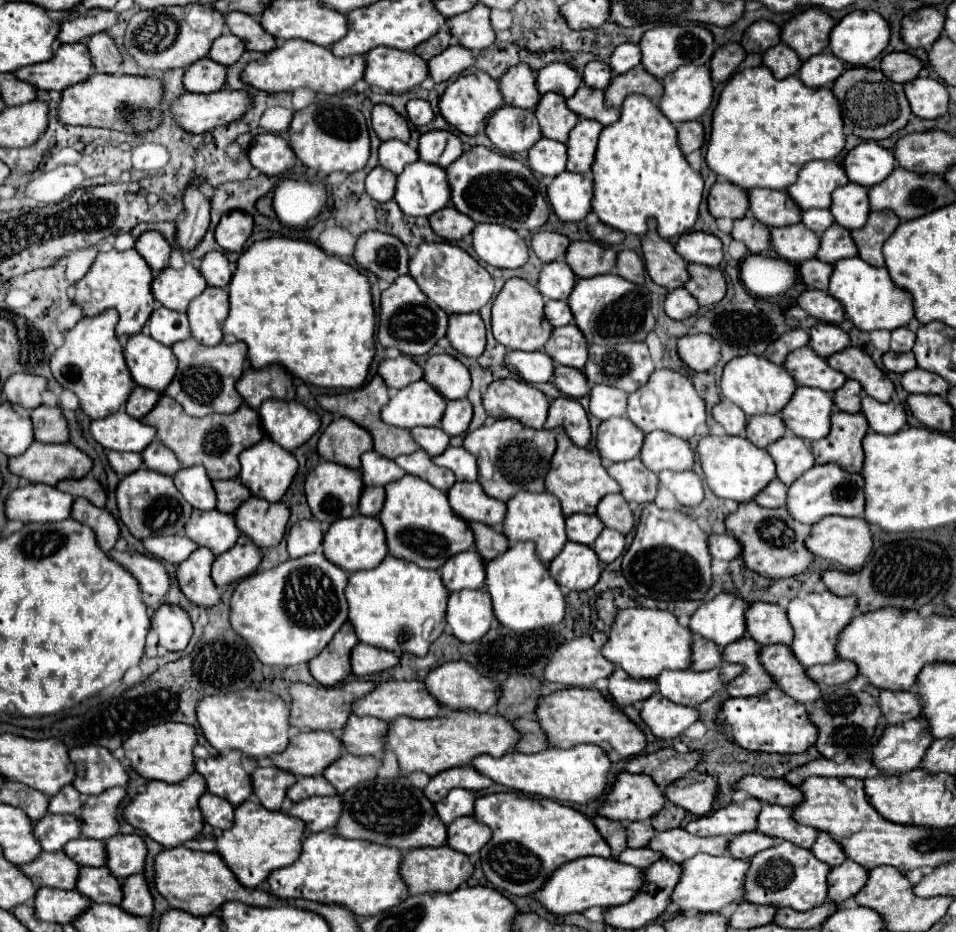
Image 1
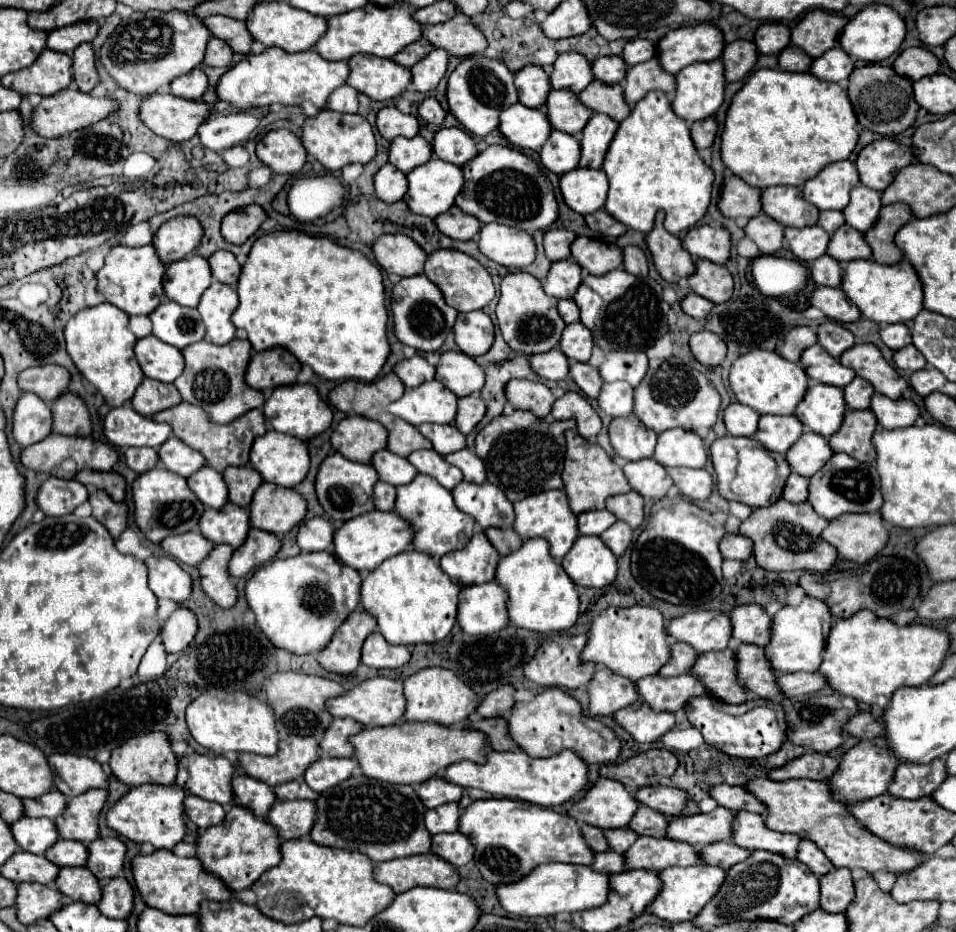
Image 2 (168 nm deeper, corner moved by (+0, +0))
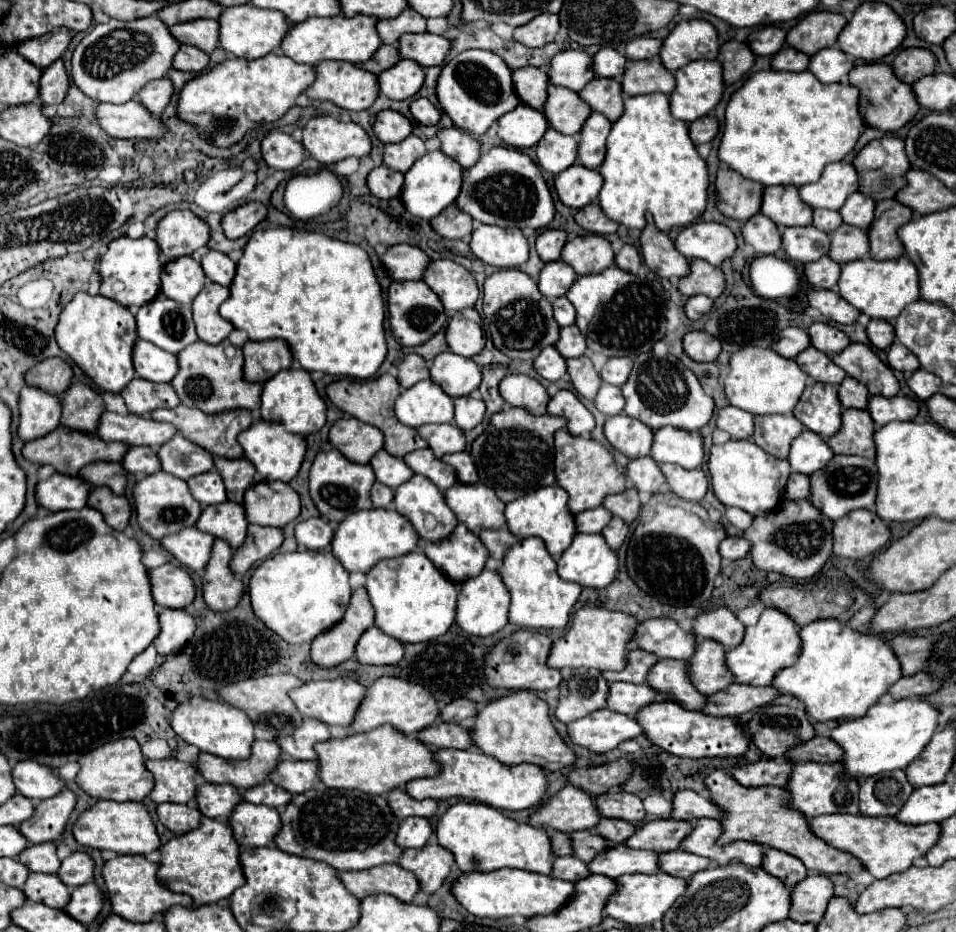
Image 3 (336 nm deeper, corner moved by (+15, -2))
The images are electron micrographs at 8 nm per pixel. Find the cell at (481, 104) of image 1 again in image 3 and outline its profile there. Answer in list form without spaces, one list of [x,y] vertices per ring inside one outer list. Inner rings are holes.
[[[467,50],[451,58],[443,66],[437,80],[437,100],[455,126],[475,136],[485,134],[485,130],[497,122],[499,116],[519,104],[511,82],[511,70],[497,54],[489,50]]]

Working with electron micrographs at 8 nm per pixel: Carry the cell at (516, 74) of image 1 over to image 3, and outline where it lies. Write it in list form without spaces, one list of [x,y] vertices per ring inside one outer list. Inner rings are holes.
[[[517,68],[513,72],[513,86],[519,96],[519,102],[531,108],[543,108],[547,100],[547,74],[541,68]]]

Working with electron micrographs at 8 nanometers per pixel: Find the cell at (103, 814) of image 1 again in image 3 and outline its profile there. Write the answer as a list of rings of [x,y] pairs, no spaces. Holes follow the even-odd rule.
[[[63,790],[53,798],[41,800],[35,806],[35,814],[31,820],[19,826],[21,834],[33,844],[39,842],[55,842],[65,832],[67,820],[77,804],[77,796],[71,790]]]

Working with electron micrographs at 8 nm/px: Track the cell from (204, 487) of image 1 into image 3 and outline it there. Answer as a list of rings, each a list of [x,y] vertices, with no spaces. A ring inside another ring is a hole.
[[[215,470],[203,472],[193,476],[193,480],[187,480],[189,490],[193,494],[193,498],[201,504],[201,506],[211,506],[211,504],[221,504],[227,500],[225,496],[225,486],[221,476]]]

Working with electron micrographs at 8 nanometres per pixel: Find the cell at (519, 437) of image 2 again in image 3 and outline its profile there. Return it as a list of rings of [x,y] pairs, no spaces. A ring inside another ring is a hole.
[[[509,408],[507,412],[497,412],[491,416],[485,432],[477,436],[471,444],[471,456],[475,458],[479,474],[485,474],[483,484],[493,488],[501,502],[513,502],[541,486],[555,484],[553,474],[553,434],[567,424],[559,416],[533,416],[523,408]]]

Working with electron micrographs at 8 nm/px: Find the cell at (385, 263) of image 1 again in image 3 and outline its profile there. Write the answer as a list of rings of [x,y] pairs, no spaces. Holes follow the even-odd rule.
[[[407,244],[389,246],[379,258],[389,270],[391,280],[421,280],[427,264],[431,262],[423,250]]]

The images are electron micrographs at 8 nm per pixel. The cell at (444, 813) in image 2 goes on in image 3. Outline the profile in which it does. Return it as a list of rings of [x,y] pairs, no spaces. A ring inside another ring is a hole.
[[[405,818],[397,832],[397,844],[401,848],[421,848],[433,838],[433,828],[427,818]]]

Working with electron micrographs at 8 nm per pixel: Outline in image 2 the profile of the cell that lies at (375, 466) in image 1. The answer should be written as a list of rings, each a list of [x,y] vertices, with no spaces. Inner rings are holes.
[[[380,450],[374,458],[372,464],[376,468],[376,472],[380,474],[380,480],[392,484],[392,486],[402,486],[408,484],[416,478],[416,468],[402,456],[390,452],[390,450]]]

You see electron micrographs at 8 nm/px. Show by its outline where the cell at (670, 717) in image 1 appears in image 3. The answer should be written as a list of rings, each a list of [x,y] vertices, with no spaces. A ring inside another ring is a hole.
[[[609,708],[595,710],[589,716],[571,722],[567,728],[575,744],[581,744],[595,752],[609,752],[625,740],[643,734],[643,728],[635,718],[613,712]]]

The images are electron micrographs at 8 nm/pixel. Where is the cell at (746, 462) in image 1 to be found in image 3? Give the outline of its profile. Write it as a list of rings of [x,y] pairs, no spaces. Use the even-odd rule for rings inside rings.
[[[729,440],[725,444],[711,446],[709,474],[713,492],[725,506],[737,506],[753,516],[761,516],[777,508],[791,474],[791,466],[787,460],[779,460],[763,452],[753,440]]]

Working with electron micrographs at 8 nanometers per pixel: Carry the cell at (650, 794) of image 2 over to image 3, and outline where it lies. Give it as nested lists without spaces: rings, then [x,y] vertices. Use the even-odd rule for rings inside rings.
[[[625,790],[601,794],[601,796],[597,796],[595,804],[603,816],[621,818],[631,824],[641,822],[647,814],[643,808],[643,800],[639,796],[633,796],[631,792],[625,792]]]

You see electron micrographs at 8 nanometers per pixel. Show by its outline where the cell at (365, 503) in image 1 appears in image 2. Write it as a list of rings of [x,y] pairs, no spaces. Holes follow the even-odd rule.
[[[378,482],[374,488],[374,500],[378,510],[394,510],[396,506],[396,486],[390,486],[386,482]]]

